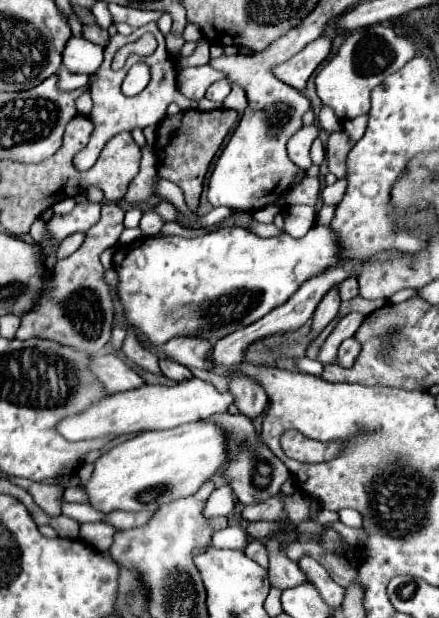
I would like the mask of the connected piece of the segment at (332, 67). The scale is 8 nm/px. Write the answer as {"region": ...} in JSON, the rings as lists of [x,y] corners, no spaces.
{"region":[[[368,26],[354,30],[338,48],[338,52],[316,74],[316,94],[324,106],[330,106],[340,120],[352,120],[370,112],[370,90],[378,86],[388,74],[400,70],[410,58],[414,58],[414,42],[406,36],[398,36],[392,26]]]}

